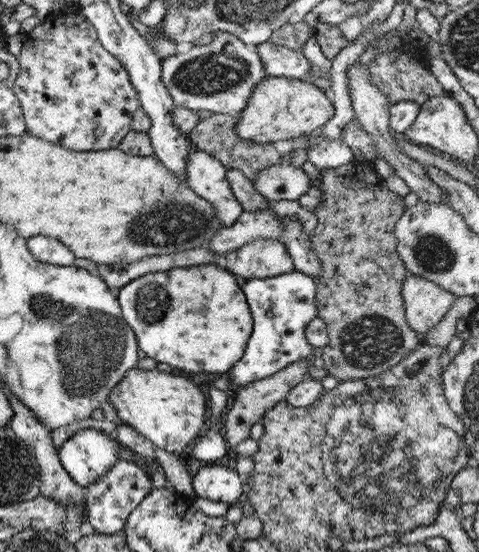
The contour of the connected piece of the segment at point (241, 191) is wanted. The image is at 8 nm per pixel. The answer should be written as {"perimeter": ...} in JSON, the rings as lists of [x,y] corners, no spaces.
{"perimeter":[[[236,168],[225,169],[225,178],[230,185],[230,191],[232,191],[232,197],[238,200],[238,203],[242,205],[242,210],[248,210],[248,212],[256,212],[256,210],[269,210],[270,200],[260,195],[254,185],[248,181],[240,170]]]}

